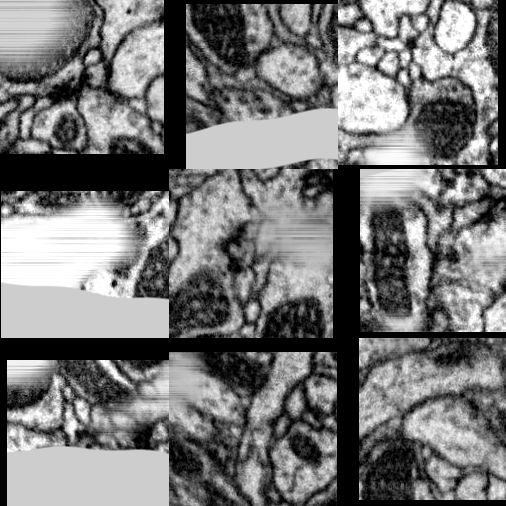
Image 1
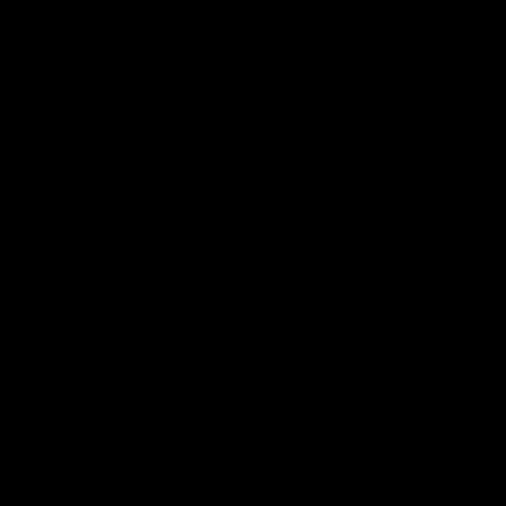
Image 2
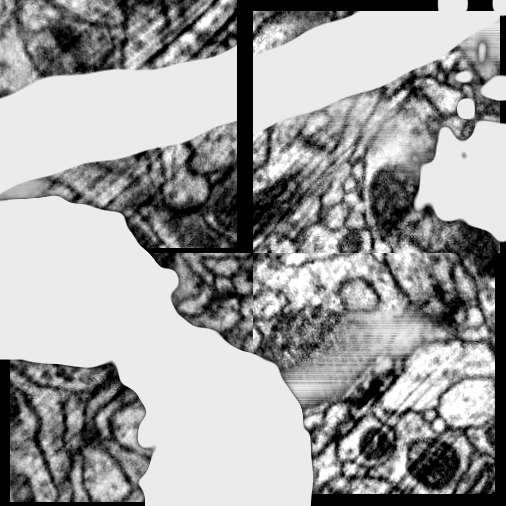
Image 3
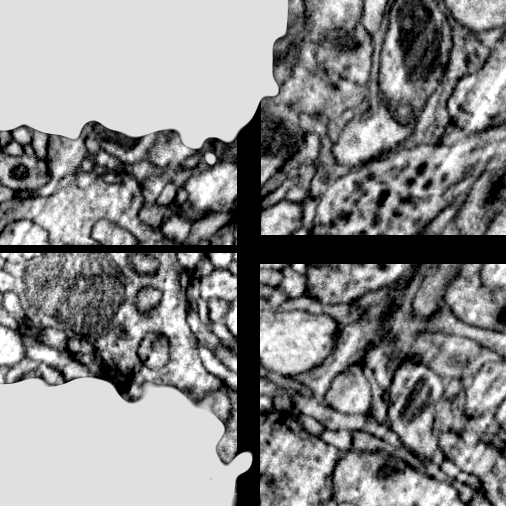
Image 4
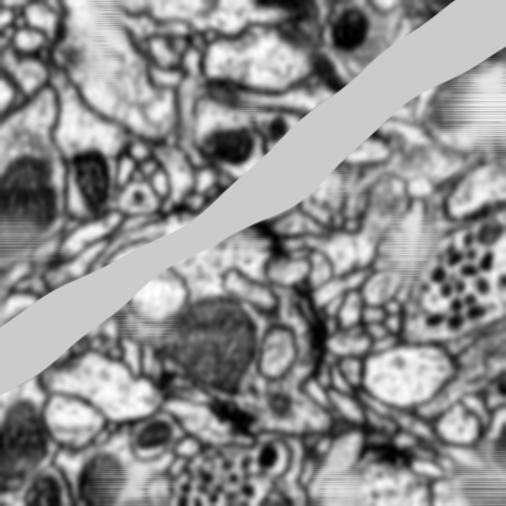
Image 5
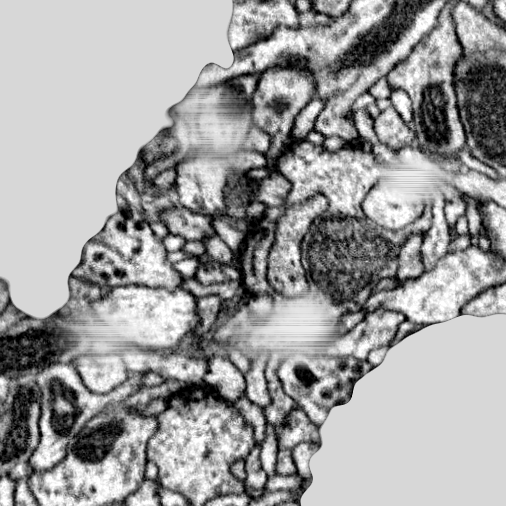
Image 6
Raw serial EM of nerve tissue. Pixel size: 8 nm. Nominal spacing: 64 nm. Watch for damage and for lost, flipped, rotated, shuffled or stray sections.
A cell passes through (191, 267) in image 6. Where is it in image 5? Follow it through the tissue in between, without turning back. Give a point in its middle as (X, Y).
(378, 331)

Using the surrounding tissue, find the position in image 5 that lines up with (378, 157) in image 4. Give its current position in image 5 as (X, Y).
(483, 214)

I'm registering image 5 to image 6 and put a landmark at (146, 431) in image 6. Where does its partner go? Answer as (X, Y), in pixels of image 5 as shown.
(430, 487)

